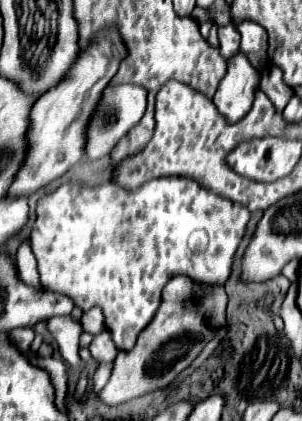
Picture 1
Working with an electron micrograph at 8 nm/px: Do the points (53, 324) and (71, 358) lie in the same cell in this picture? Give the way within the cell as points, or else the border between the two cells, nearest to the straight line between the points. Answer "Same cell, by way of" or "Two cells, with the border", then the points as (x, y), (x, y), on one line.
Same cell, by way of (69, 333)

